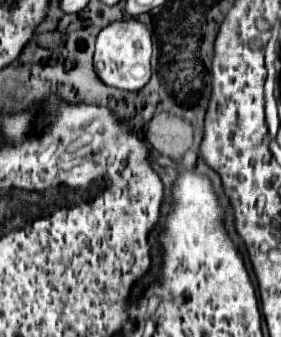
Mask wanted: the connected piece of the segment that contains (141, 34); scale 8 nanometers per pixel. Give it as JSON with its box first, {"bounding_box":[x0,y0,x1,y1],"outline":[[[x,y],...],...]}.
{"bounding_box":[95,20,151,90],"outline":[[[117,20],[105,26],[95,44],[95,72],[97,76],[113,88],[119,90],[141,90],[151,78],[151,30],[135,20]]]}

